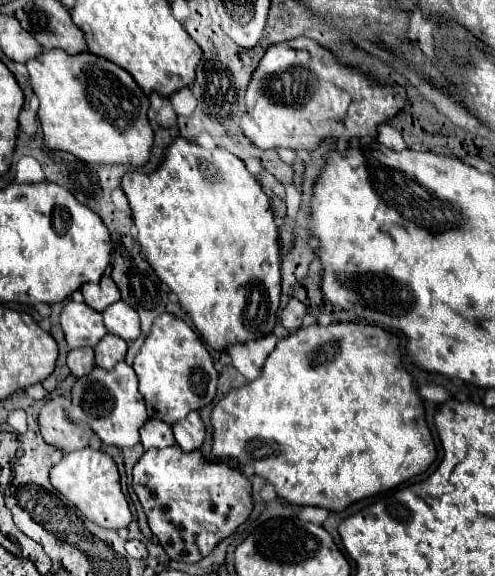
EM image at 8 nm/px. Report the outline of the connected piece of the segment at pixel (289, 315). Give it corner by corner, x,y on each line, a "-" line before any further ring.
289,299
289,303
287,303
285,309
281,311
281,323
283,323
285,329
295,331
295,329
301,327
301,321
303,321
305,315
307,315
305,305
303,305
301,301
297,301
297,299

